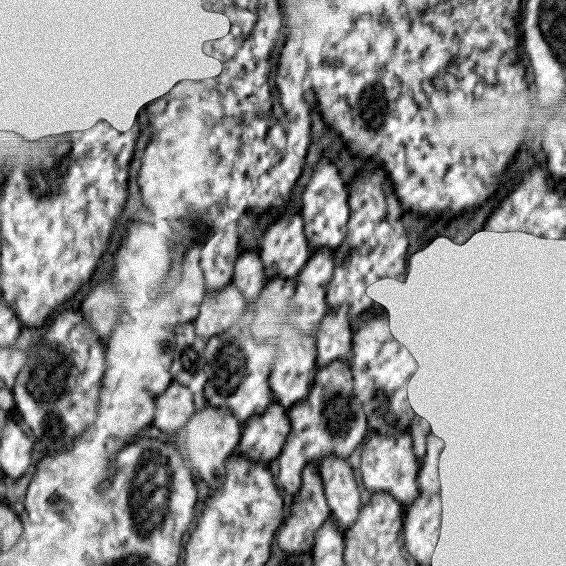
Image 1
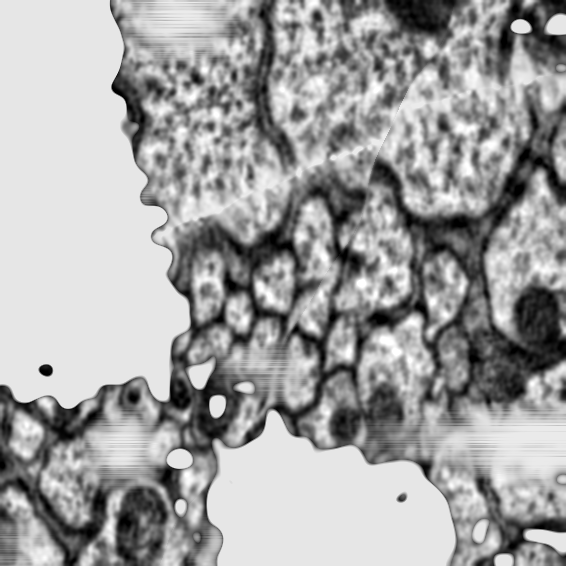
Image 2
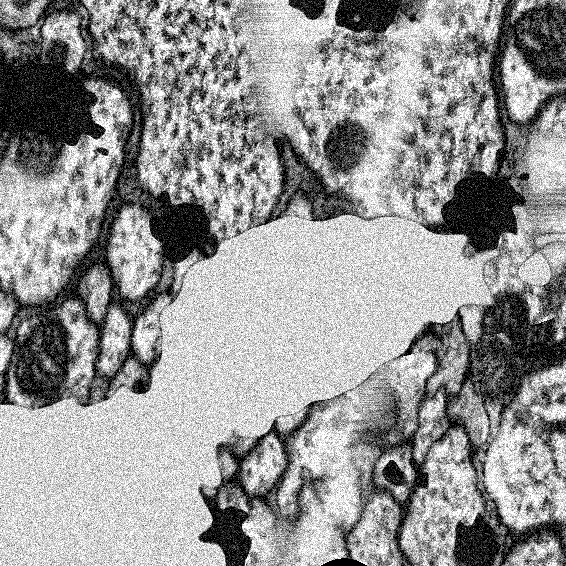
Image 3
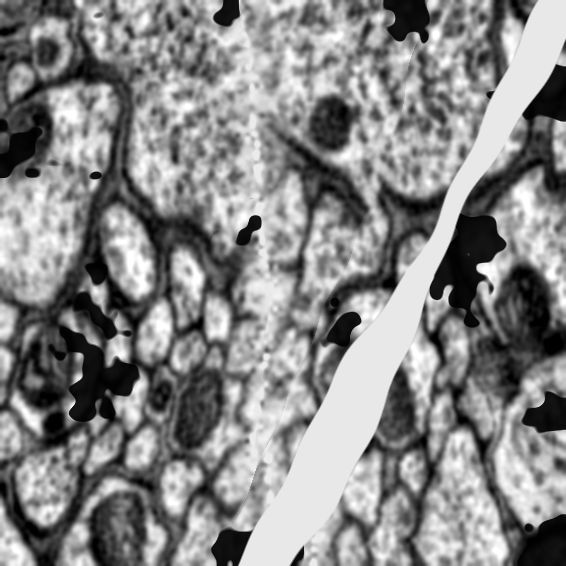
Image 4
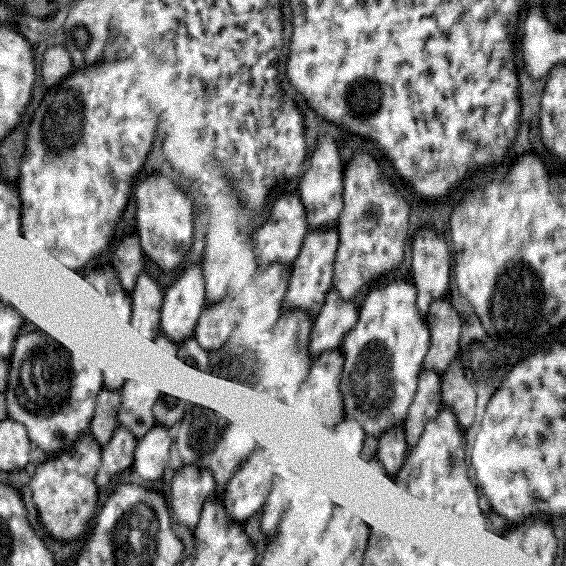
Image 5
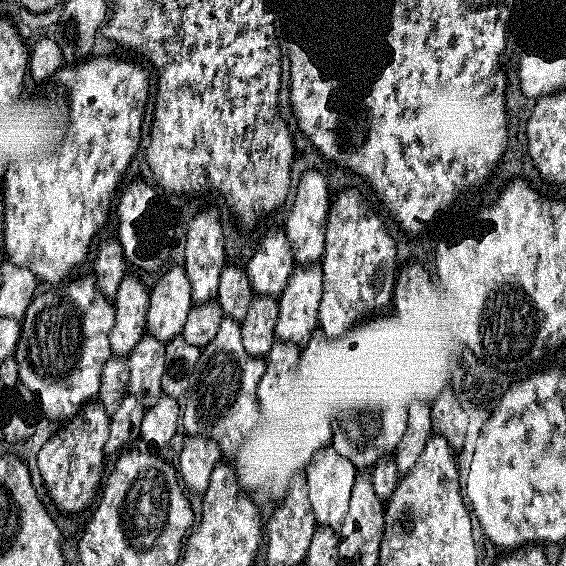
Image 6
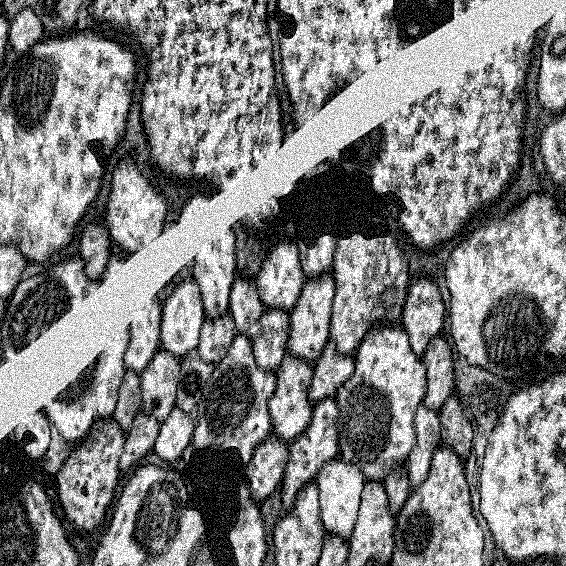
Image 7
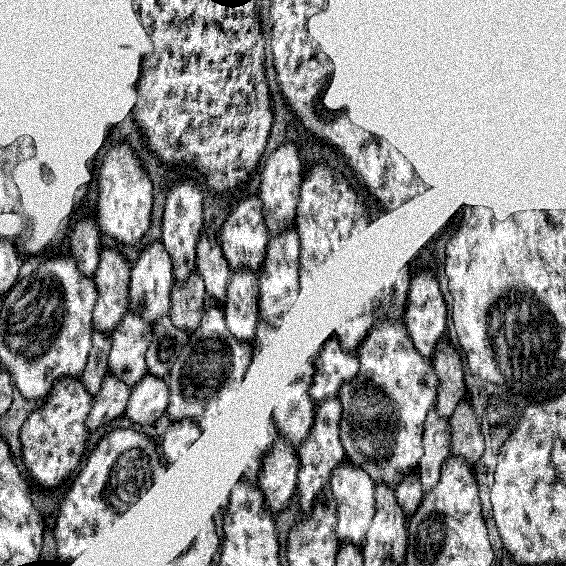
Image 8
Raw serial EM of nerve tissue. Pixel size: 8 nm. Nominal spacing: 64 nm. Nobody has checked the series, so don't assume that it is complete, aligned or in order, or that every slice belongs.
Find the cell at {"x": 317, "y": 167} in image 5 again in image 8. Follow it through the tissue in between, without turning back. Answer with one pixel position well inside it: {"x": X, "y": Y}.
{"x": 280, "y": 188}

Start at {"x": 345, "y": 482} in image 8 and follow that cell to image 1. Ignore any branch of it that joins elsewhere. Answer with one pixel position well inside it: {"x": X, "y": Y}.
{"x": 338, "y": 476}

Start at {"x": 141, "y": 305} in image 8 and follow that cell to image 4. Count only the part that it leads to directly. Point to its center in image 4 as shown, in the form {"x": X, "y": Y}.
{"x": 155, "y": 332}

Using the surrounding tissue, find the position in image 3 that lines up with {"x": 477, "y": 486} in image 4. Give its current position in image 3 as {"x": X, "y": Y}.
{"x": 464, "y": 486}

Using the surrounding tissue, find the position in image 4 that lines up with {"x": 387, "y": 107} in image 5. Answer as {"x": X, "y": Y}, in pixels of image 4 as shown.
{"x": 353, "y": 135}

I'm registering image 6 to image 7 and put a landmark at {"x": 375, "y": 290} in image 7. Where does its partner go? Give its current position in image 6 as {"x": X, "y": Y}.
{"x": 363, "y": 274}

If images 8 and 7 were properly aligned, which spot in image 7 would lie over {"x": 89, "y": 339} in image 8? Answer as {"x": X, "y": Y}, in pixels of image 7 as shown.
{"x": 122, "y": 376}

